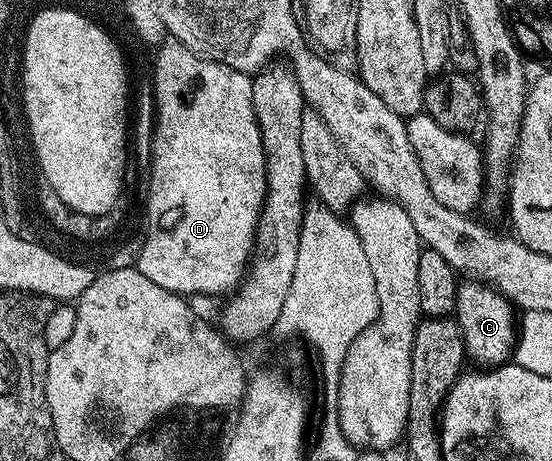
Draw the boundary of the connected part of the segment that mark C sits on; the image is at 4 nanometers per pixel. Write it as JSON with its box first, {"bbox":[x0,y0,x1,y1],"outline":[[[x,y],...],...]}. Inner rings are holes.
{"bbox":[454,281,518,368],"outline":[[[483,281],[461,282],[456,298],[454,318],[464,337],[464,349],[469,360],[481,368],[499,367],[509,362],[516,350],[518,315],[503,292]]]}

